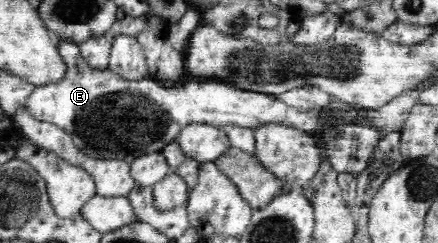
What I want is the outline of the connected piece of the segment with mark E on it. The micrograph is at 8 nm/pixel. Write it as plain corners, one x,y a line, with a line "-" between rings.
65,42
58,48
58,53
65,63
65,72
59,80
51,80
44,85
38,85
27,100
26,106
39,120
51,122
68,132
73,142
89,156
103,160
121,159
131,164
136,158
149,153
161,153
164,146
174,142
181,126
191,123
212,124
221,127
223,124
235,124
245,128
254,128
269,120
284,120
310,134
317,130
316,114
298,112
283,102
278,102
270,94
247,91
237,88
224,80
212,77
186,77
175,82
166,82
155,78
140,81
123,80
110,68
104,71
95,70
81,56
80,48
75,44

